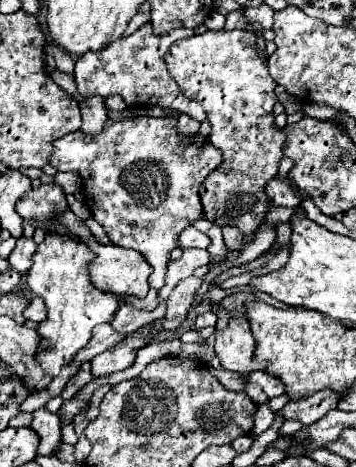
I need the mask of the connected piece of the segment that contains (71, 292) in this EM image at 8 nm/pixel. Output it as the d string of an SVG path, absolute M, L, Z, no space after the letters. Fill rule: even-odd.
M48 235L44 245L38 245L34 257L34 265L28 271L28 287L44 299L46 303L46 319L38 323L40 343L36 349L36 363L48 377L58 377L60 369L72 365L76 353L86 347L92 337L92 329L100 323L110 323L114 311L118 309L118 295L104 293L90 283L86 275L86 263L90 261L90 249L84 243L76 243L76 239L62 235Z

